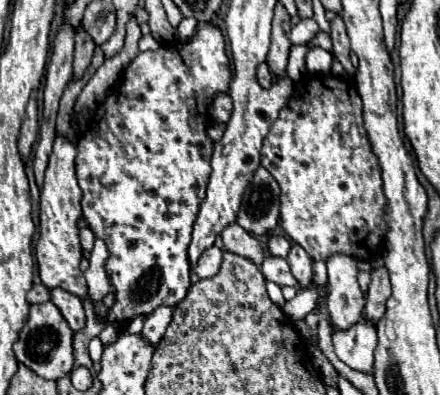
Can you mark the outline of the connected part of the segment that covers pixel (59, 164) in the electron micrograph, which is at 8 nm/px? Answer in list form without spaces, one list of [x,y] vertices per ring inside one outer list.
[[[56,137],[54,151],[50,155],[44,185],[40,189],[40,239],[36,243],[36,261],[40,279],[48,289],[64,289],[78,299],[90,299],[86,279],[80,271],[80,259],[82,259],[82,247],[78,241],[78,227],[76,221],[82,217],[80,211],[80,199],[82,191],[76,181],[74,171],[74,159],[76,159],[76,145],[68,139]]]

